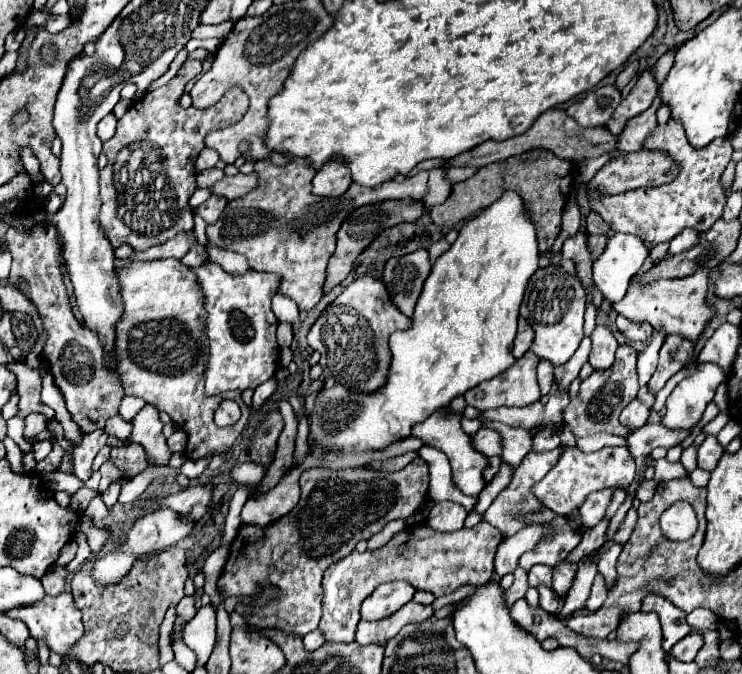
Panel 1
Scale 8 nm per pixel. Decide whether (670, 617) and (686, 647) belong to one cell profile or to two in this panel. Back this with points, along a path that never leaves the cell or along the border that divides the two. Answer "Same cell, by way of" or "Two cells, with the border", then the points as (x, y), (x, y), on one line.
Two cells, with the border (669, 654), (671, 648), (681, 638), (692, 633)

